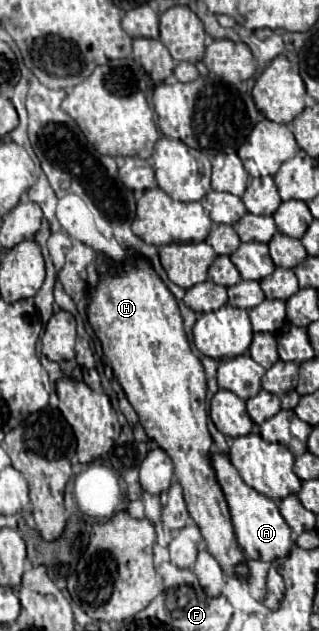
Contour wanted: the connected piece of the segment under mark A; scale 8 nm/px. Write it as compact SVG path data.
M213 454L213 468L217 472L217 480L219 486L225 492L229 510L231 510L231 520L235 526L235 534L239 540L239 546L245 552L247 560L263 560L263 562L273 562L279 558L289 556L291 548L293 548L293 538L291 538L291 528L287 526L285 518L281 516L277 504L255 492L251 486L247 486L243 482L243 478L239 476L239 472L235 470L235 466L229 462L229 458L221 456L221 454Z

